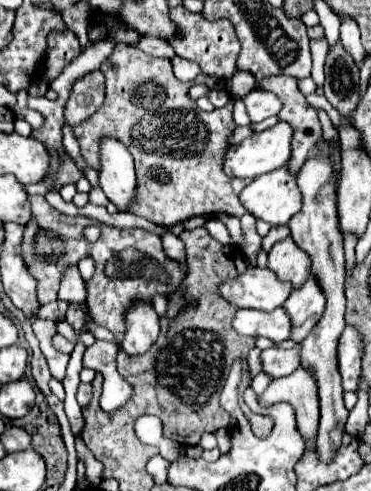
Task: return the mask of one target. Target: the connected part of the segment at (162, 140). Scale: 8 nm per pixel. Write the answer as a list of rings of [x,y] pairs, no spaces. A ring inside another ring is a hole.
[[[117,45],[103,65],[103,75],[105,105],[101,105],[85,123],[77,125],[73,133],[81,147],[81,155],[96,170],[100,167],[101,137],[111,135],[127,145],[137,169],[137,195],[129,212],[163,227],[171,227],[193,215],[205,213],[241,217],[245,209],[241,207],[239,193],[249,181],[227,177],[221,171],[221,163],[229,147],[227,139],[235,129],[231,117],[233,103],[211,113],[201,111],[195,101],[187,97],[189,83],[175,79],[169,59],[149,57],[129,45]],[[149,149],[173,149],[173,157]]]

